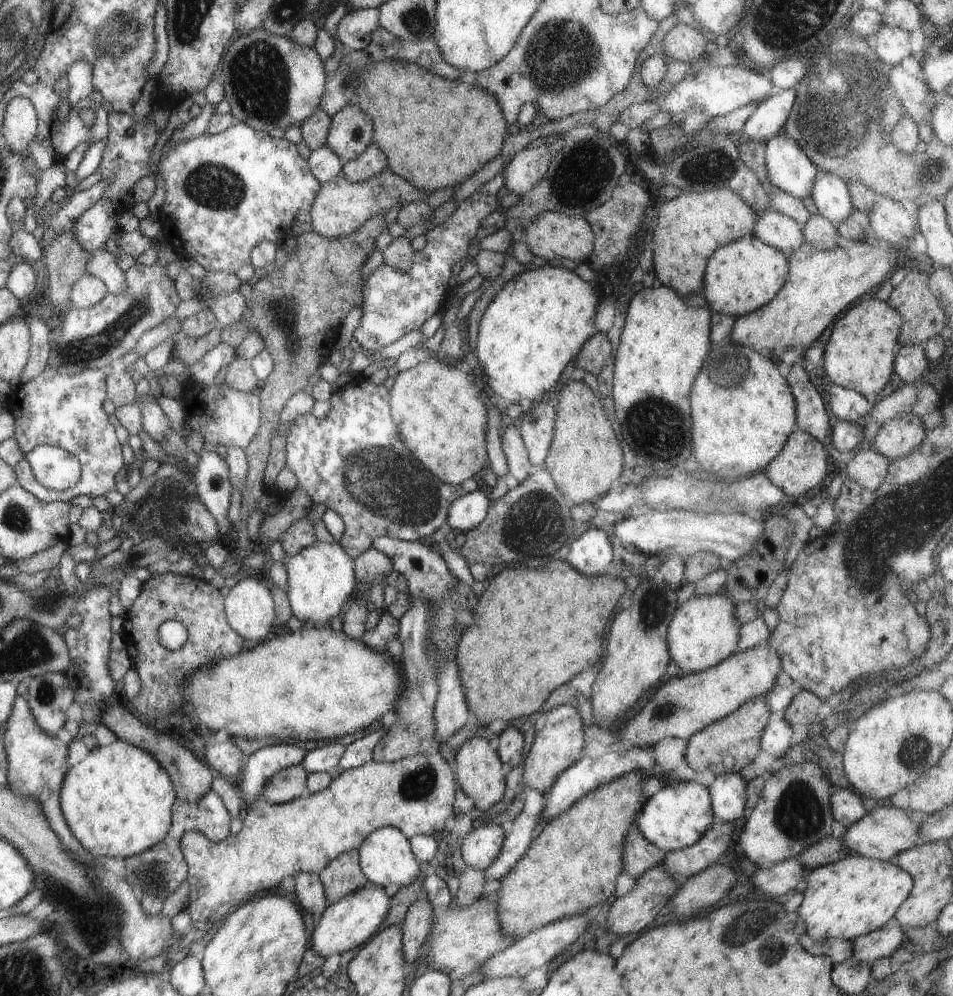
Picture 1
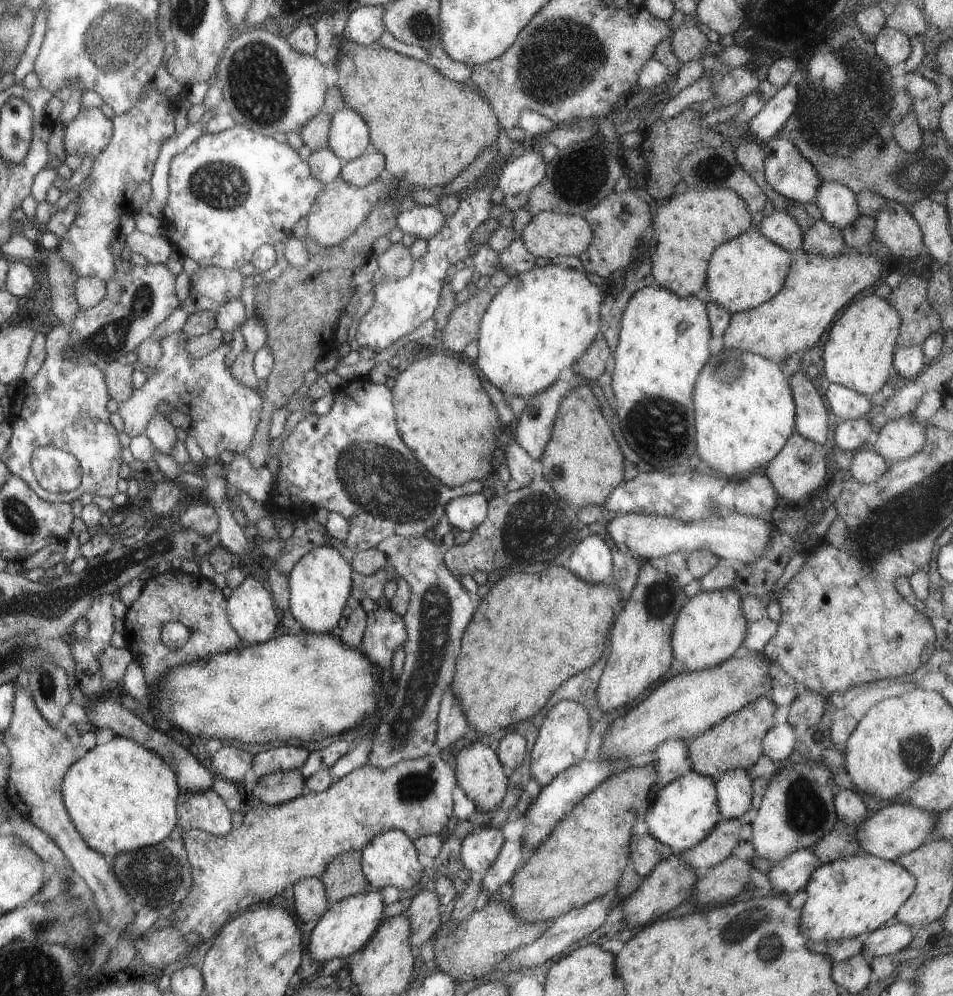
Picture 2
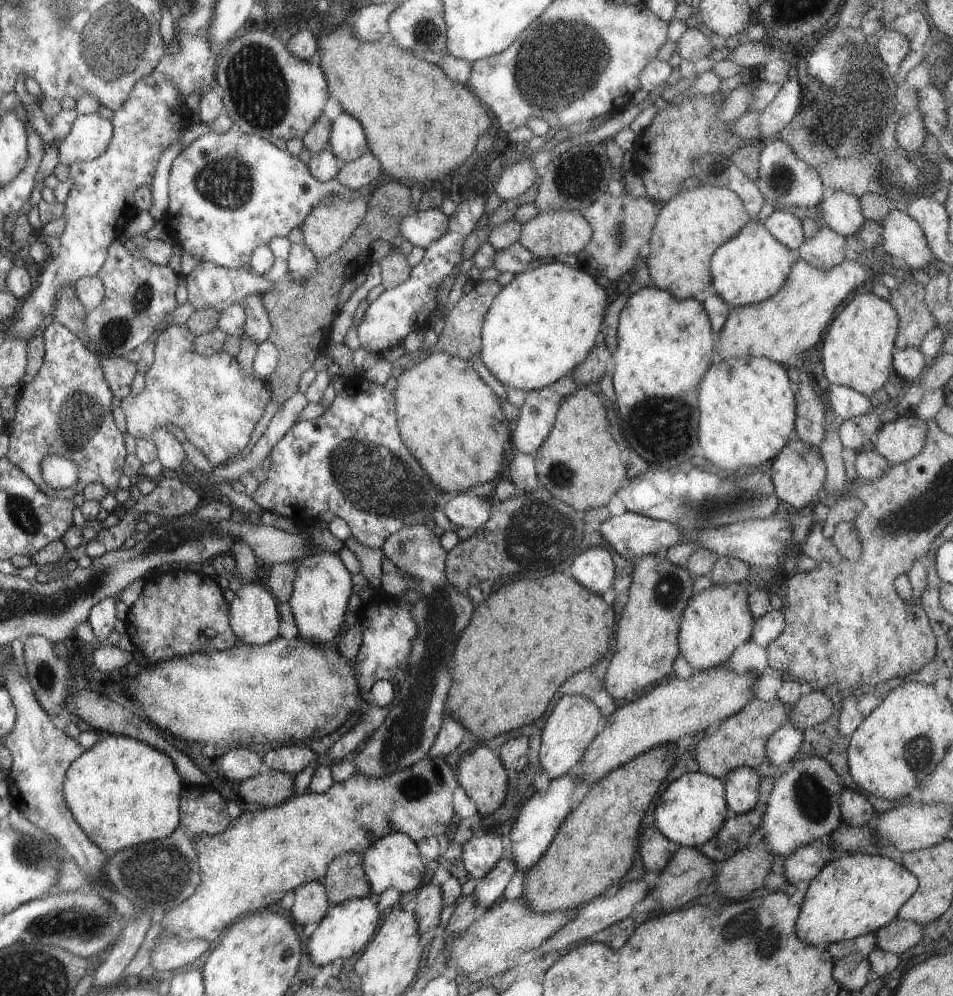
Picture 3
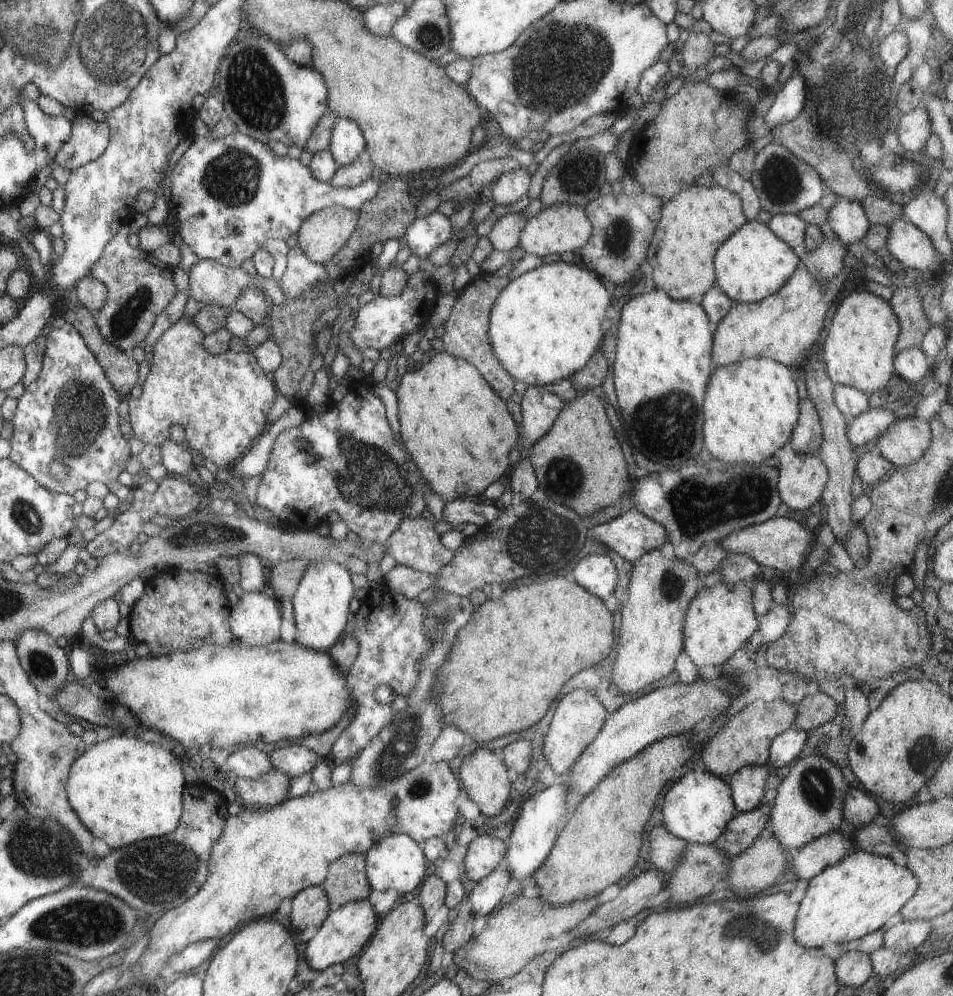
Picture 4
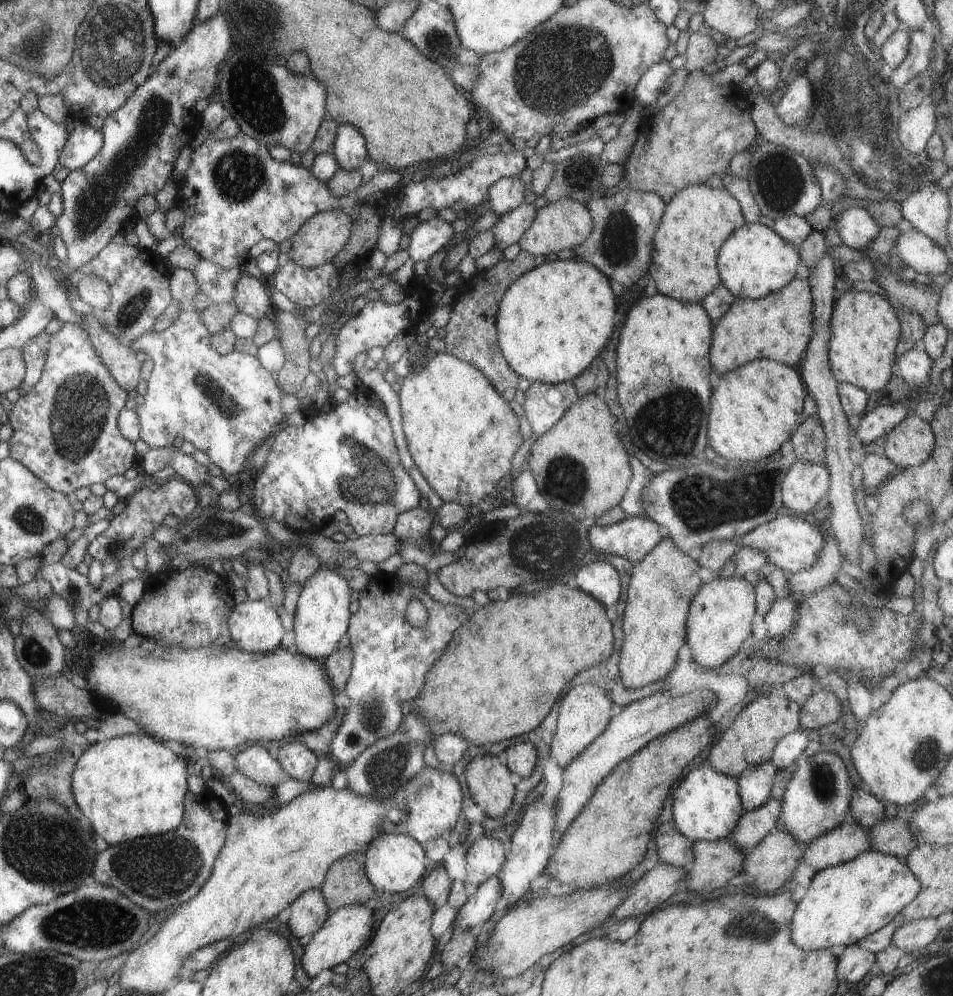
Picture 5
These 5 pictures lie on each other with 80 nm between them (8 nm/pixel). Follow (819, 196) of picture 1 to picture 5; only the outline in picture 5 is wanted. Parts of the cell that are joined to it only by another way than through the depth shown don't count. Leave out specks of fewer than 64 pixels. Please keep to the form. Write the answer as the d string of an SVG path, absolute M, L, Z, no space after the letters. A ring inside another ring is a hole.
M861 208L843 210L835 218L835 229L841 244L850 249L867 249L880 229L866 210Z

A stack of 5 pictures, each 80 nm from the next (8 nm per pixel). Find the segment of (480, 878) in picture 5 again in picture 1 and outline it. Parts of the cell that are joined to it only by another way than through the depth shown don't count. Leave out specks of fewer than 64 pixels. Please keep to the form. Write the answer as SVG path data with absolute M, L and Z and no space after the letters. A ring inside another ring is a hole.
M475 825L460 842L460 855L465 866L484 871L497 858L505 836L501 825Z

